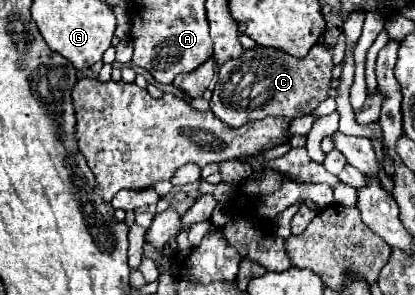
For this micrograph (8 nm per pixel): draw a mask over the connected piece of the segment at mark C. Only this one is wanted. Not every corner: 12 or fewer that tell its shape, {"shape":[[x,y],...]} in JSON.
{"shape":[[256,46],[220,68],[228,126],[294,120],[328,98],[332,54]]}

